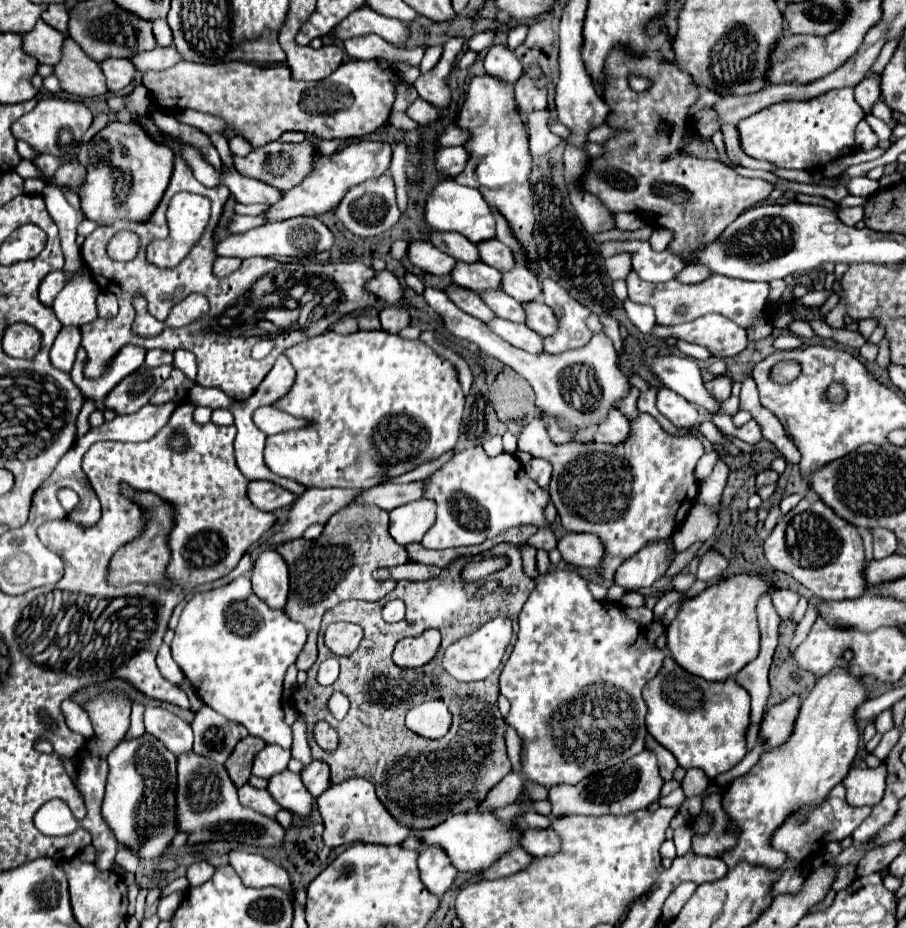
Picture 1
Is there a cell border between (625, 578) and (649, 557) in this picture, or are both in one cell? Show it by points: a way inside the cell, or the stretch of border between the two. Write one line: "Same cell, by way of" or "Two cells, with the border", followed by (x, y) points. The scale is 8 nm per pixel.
Same cell, by way of (628, 578), (645, 561)

